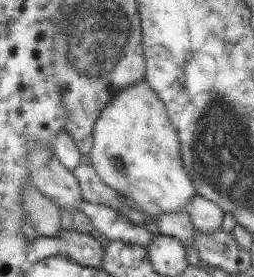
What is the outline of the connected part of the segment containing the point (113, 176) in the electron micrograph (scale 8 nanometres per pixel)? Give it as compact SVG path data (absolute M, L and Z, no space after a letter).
M148 78L121 91L97 121L96 140L91 152L93 165L109 186L125 195L133 207L143 211L148 217L185 209L199 196L197 184L187 172L182 155L180 131L177 130L179 128L173 122L168 104L153 88Z

